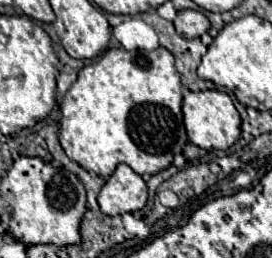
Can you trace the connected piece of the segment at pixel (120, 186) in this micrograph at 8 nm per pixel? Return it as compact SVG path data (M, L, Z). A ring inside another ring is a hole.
M119 164L101 188L97 202L107 216L141 210L147 202L147 184L127 164Z

